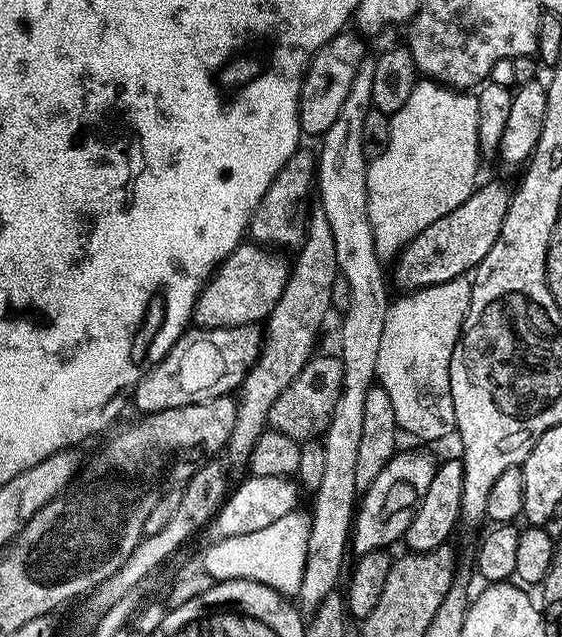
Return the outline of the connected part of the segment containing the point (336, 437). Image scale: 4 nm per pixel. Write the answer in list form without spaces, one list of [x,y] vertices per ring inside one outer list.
[[[364,56],[361,67],[357,67],[357,75],[353,75],[349,95],[345,95],[341,115],[337,115],[333,127],[329,127],[329,131],[323,134],[323,146],[318,146],[317,149],[317,205],[322,209],[325,219],[329,219],[329,231],[333,231],[333,247],[337,251],[339,275],[349,282],[350,302],[347,312],[341,317],[343,326],[339,329],[337,350],[337,356],[343,362],[343,386],[337,407],[333,407],[327,432],[321,437],[325,447],[325,475],[321,478],[321,487],[313,491],[312,497],[315,498],[311,501],[311,509],[309,508],[311,530],[303,578],[297,594],[298,608],[303,611],[315,610],[330,593],[336,592],[335,584],[343,573],[343,559],[349,551],[351,526],[357,508],[357,450],[361,444],[365,395],[377,381],[377,355],[389,306],[389,277],[388,274],[387,277],[383,274],[385,265],[377,255],[369,219],[369,158],[361,143],[361,127],[365,127],[365,115],[369,115],[373,108],[374,66],[375,57]]]

